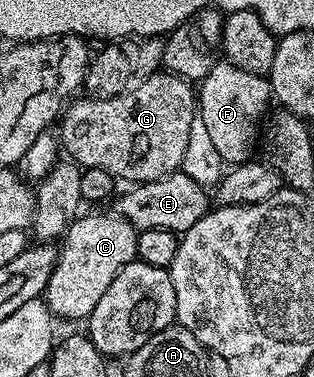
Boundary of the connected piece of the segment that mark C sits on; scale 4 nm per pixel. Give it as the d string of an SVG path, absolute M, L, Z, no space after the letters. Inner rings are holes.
M115 212L86 214L77 217L63 235L64 247L62 245L59 247L56 266L52 269L52 275L48 281L48 289L42 295L48 304L48 309L57 319L87 319L88 315L94 312L94 304L98 304L98 300L102 300L106 288L110 288L110 284L114 284L114 276L118 276L118 272L122 272L122 268L126 268L126 264L130 264L136 258L136 235L138 232L125 218Z

